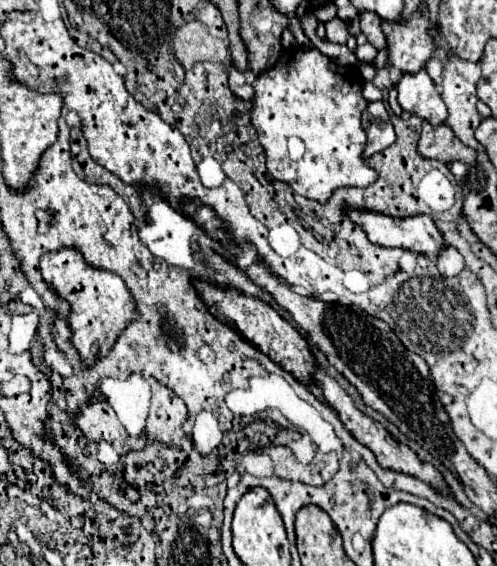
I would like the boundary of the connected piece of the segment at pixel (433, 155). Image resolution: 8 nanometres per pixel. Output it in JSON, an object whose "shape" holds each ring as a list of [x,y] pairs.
{"shape":[[[423,121],[423,131],[419,137],[417,151],[423,159],[437,159],[441,163],[451,163],[451,161],[475,163],[477,159],[477,153],[465,147],[447,125],[433,127],[427,121]]]}

